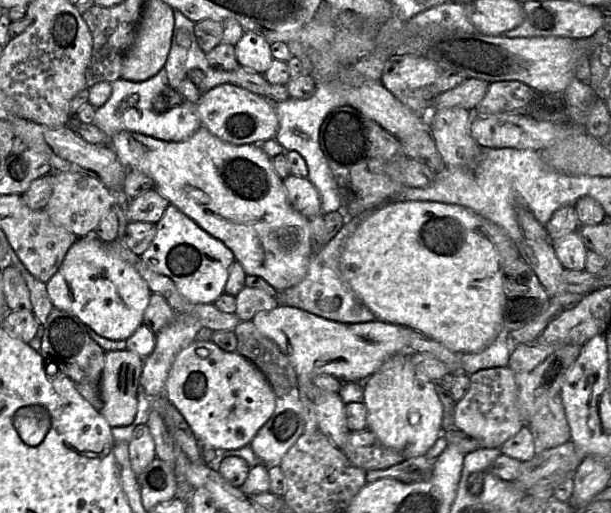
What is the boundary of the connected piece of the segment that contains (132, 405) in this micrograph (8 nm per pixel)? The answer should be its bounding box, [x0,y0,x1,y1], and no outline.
[100,350,144,428]

